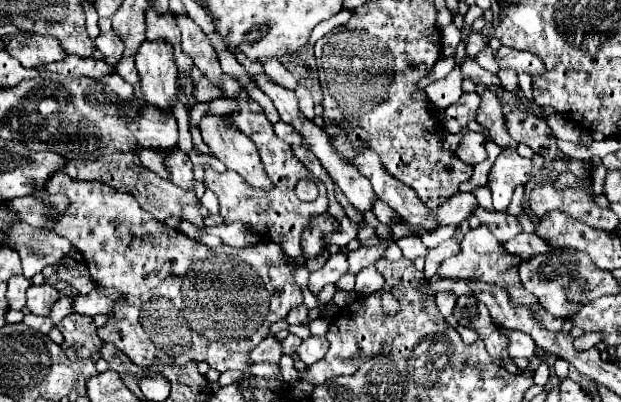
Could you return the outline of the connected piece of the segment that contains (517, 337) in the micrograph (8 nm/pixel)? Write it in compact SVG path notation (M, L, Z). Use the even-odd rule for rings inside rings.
M505 331L509 335L509 357L523 357L523 359L533 359L537 345L533 343L533 339L529 339L529 335L521 335L521 331Z

